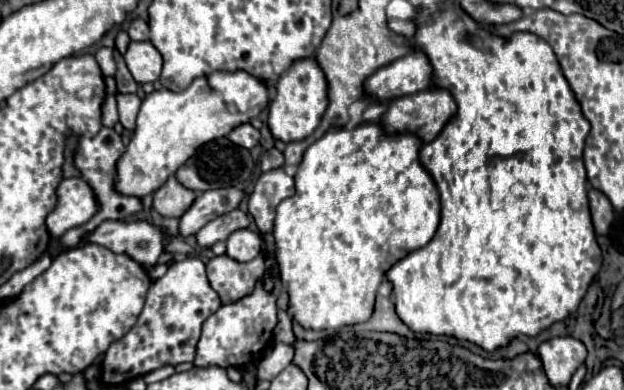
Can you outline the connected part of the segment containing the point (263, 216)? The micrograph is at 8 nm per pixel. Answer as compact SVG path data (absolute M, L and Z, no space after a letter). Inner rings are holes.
M276 168L272 172L264 172L256 186L254 192L248 198L248 212L252 214L258 232L262 234L262 240L268 244L262 250L264 258L276 258L276 248L274 248L274 236L272 236L272 228L274 228L274 216L276 216L276 208L282 200L290 198L294 194L294 180L282 170Z

